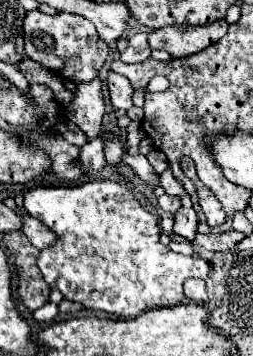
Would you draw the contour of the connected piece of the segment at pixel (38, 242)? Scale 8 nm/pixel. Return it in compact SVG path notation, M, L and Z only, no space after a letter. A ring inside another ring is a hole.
M17 209L17 213L23 217L23 233L25 237L31 241L33 247L37 249L45 249L45 247L51 247L57 237L53 235L53 231L49 231L49 227L45 227L41 221L37 221L35 217L27 215L27 211L23 209Z

